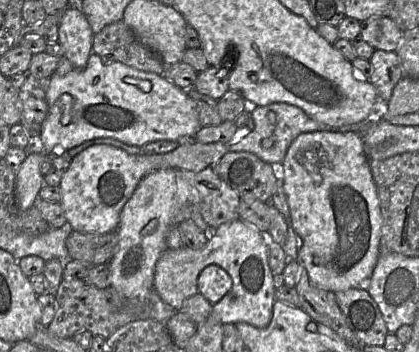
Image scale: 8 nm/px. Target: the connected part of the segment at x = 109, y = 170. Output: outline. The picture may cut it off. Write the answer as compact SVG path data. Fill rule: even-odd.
M192 139L180 142L178 147L169 153L157 155L129 154L113 145L94 144L71 159L59 184L59 203L72 230L98 234L112 232L117 229L124 205L148 173L167 168L201 171L213 166L227 152L228 146L223 142L205 144Z

